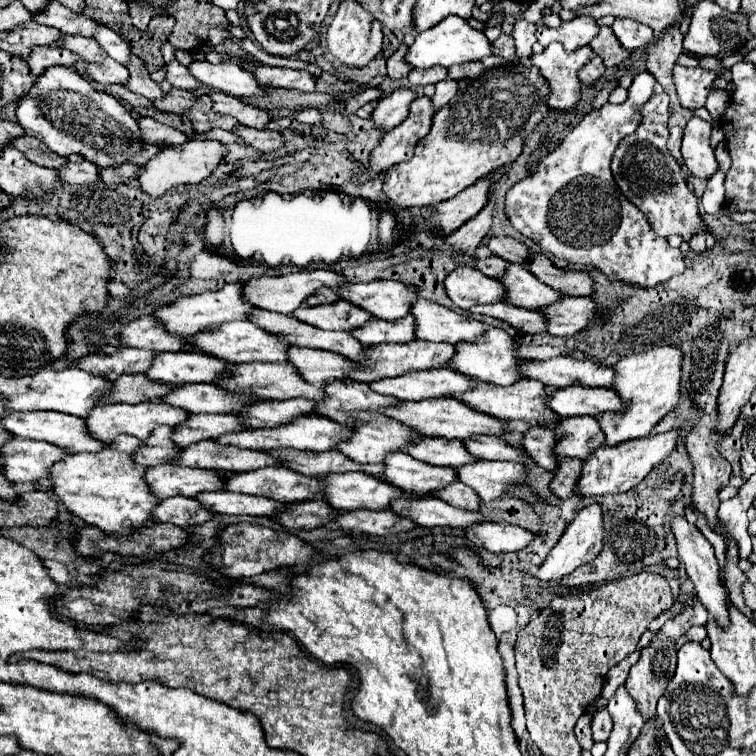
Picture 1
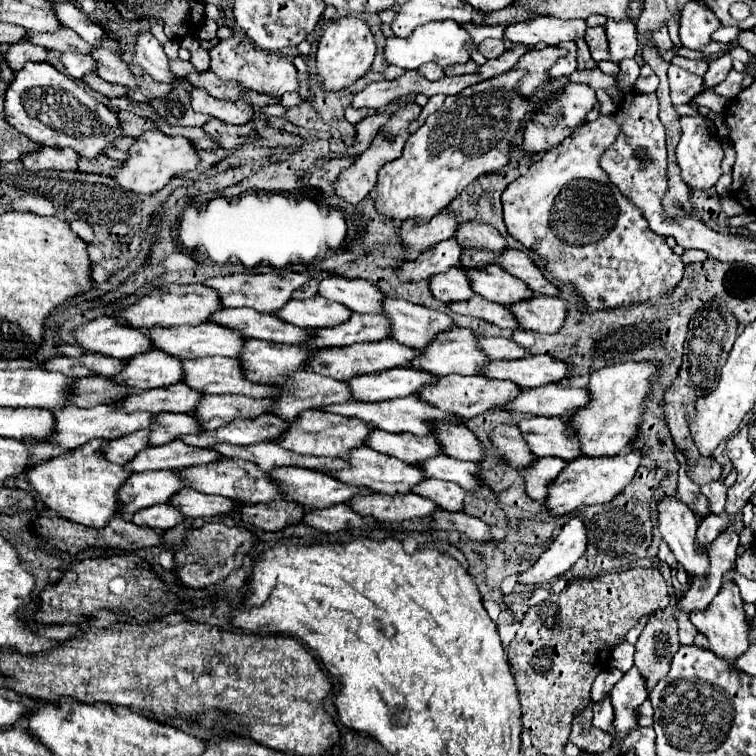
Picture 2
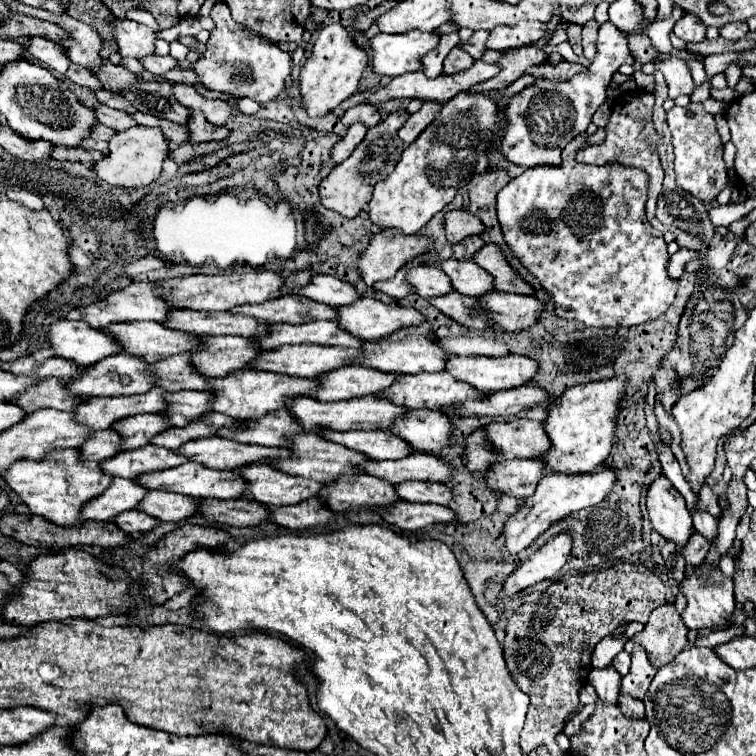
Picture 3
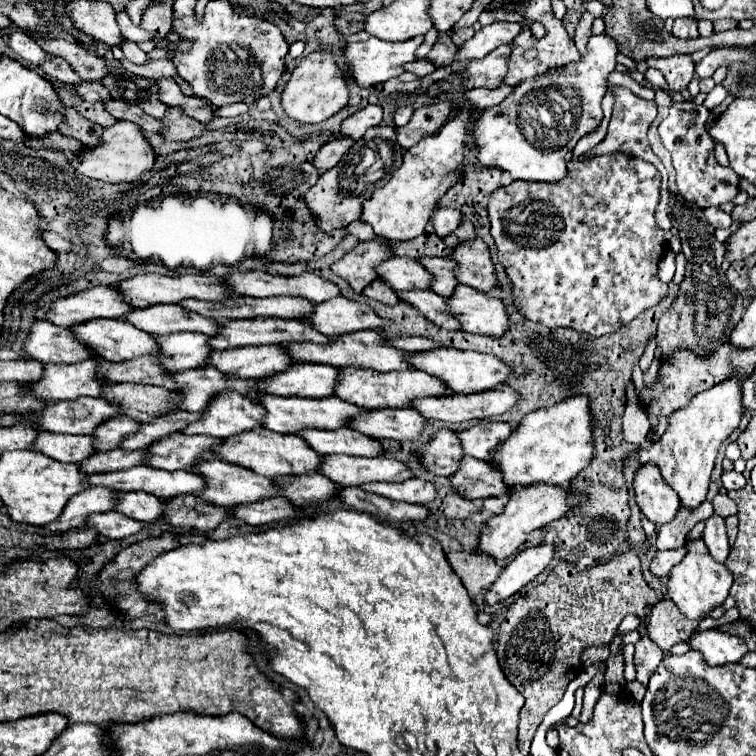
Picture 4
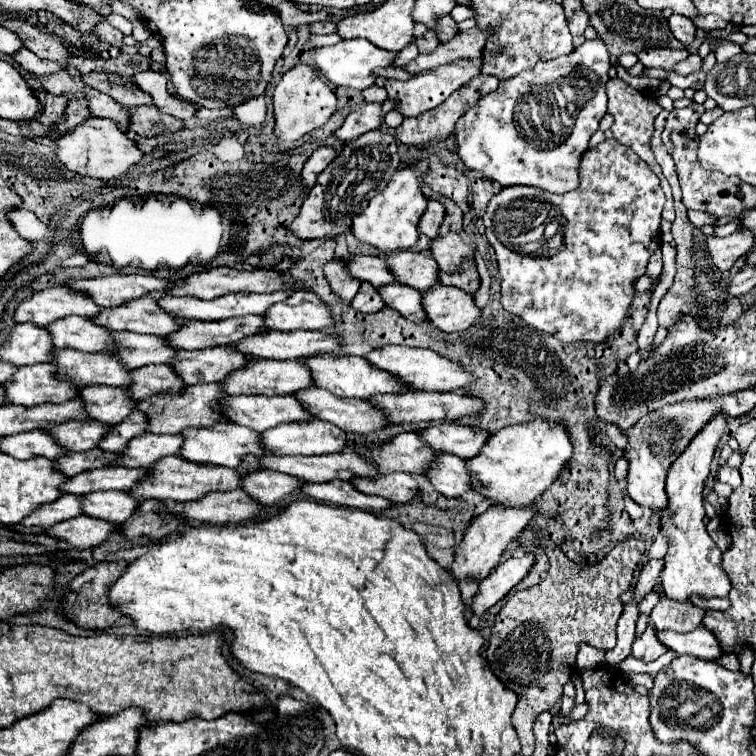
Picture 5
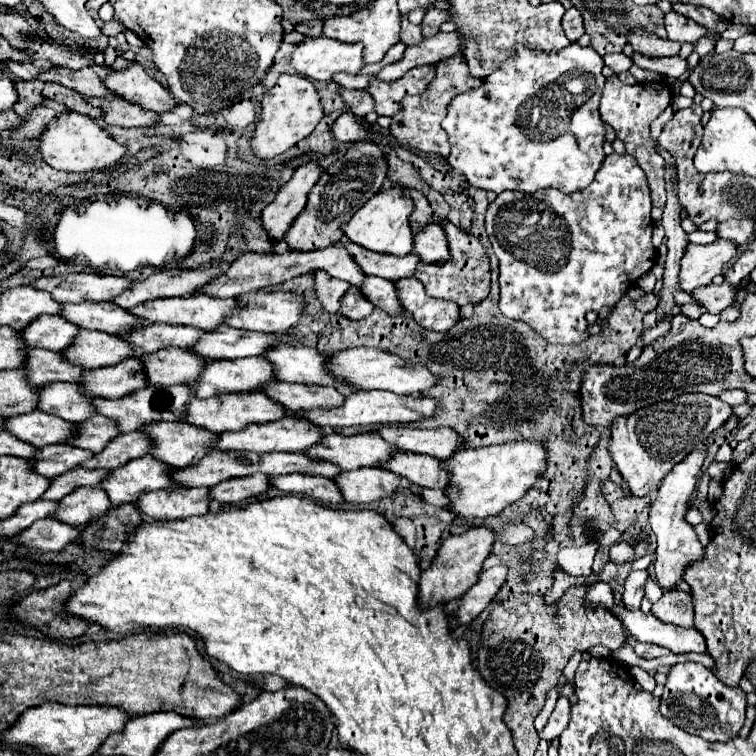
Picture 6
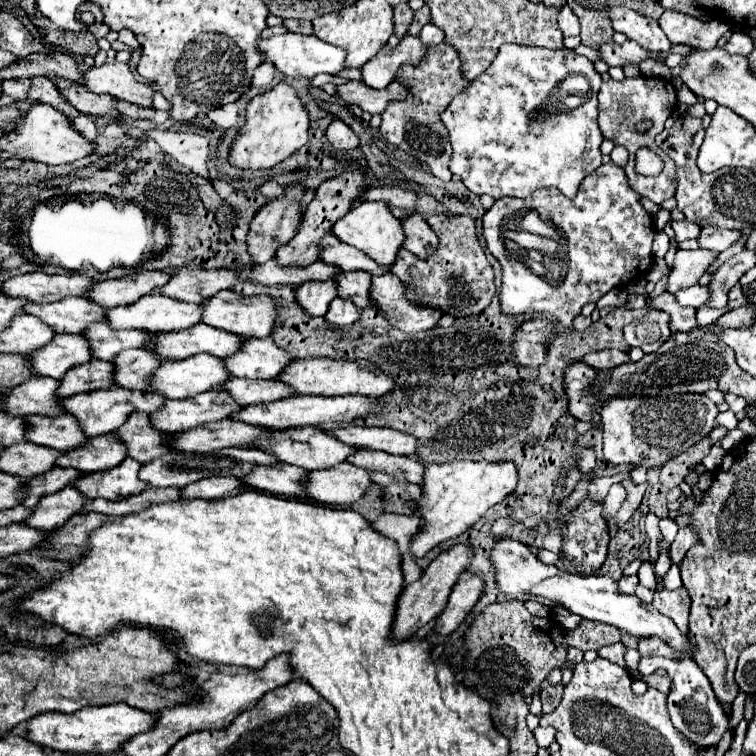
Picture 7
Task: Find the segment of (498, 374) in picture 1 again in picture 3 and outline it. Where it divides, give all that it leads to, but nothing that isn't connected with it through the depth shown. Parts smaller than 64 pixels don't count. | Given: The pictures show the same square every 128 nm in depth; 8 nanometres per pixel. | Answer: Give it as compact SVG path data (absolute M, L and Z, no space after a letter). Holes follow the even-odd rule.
M424 322L418 328L404 328L400 332L392 332L386 338L380 340L364 340L360 356L360 366L376 368L380 372L394 372L394 374L420 374L420 372L442 372L444 360L448 360L448 354L436 346L436 338L430 330L430 326Z

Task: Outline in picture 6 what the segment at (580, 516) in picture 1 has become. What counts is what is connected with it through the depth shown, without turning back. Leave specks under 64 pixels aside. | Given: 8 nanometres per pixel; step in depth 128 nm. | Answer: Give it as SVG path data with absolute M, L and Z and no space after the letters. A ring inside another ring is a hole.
M504 564L492 566L478 574L478 582L462 596L460 606L456 610L456 618L460 624L472 622L488 606L488 602L496 596L496 592L504 584L506 574L508 574L508 568Z

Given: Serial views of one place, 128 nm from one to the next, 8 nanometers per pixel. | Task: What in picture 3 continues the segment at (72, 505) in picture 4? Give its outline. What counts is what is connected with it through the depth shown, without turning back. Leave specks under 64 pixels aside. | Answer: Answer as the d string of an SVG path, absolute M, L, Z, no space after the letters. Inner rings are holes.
M112 478L110 486L80 508L80 520L112 520L112 516L136 508L148 490L126 478Z

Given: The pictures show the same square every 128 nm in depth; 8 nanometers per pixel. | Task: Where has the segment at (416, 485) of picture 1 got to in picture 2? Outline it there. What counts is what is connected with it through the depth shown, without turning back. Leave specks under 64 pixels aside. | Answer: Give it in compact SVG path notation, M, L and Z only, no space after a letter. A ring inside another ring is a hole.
M360 446L360 448L352 448L350 450L350 458L348 458L350 468L348 470L330 470L328 474L334 476L336 480L344 482L344 484L354 484L354 486L366 486L370 490L378 490L378 492L388 492L388 494L408 494L412 484L418 484L418 480L424 480L424 474L418 470L418 466L412 464L404 464L402 460L396 458L388 458L368 446Z

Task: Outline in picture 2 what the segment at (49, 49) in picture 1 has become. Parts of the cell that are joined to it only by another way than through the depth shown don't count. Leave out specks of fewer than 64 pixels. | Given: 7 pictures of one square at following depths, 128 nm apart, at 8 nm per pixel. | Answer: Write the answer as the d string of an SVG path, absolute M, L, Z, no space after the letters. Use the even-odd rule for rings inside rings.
M16 42L16 44L6 46L2 56L12 70L20 70L22 64L26 64L26 62L46 62L48 50L44 50L36 44L30 44L30 42Z

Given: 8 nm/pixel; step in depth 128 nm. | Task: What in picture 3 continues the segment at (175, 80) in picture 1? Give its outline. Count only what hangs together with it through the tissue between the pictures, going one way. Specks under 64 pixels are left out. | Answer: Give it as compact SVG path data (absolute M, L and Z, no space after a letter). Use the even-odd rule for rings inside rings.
M114 18L114 22L110 22L112 30L114 30L114 40L118 44L118 52L120 56L132 56L132 58L144 58L154 54L154 32L138 22L132 20L118 20Z

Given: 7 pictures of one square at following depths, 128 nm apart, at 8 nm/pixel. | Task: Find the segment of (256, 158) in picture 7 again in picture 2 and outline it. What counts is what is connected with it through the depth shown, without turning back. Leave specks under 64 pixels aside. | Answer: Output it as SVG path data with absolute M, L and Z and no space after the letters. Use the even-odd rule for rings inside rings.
M346 16L346 18L338 18L332 24L328 24L324 34L320 36L320 44L316 50L316 74L320 76L322 90L338 92L338 90L346 90L348 86L352 86L358 78L362 78L368 72L374 60L374 54L376 54L374 36L362 20Z

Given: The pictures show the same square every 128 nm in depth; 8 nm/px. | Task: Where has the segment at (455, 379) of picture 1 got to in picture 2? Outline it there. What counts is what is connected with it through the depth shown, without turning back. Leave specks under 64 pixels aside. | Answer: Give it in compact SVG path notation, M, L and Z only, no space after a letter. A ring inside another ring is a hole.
M390 368L388 372L360 374L348 380L350 396L358 402L378 402L416 394L424 384L432 384L436 376L414 368Z

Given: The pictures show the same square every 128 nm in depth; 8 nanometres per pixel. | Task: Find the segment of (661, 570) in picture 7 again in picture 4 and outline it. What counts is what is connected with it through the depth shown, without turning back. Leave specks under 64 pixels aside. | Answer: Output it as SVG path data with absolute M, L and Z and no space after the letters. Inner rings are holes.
M732 376L724 384L716 384L714 388L700 392L688 408L674 412L668 418L668 428L662 434L662 442L649 449L641 449L639 461L658 462L666 484L678 494L682 508L698 508L708 494L708 482L714 468L714 460L720 444L738 428L742 416L742 400L740 400L740 376ZM702 536L698 540L686 540L686 550L688 552L682 558L682 562L678 562L668 574L668 596L686 618L694 620L704 616L708 610L712 610L714 606L720 606L726 600L730 586L734 582L734 576L724 564L716 562L710 556Z

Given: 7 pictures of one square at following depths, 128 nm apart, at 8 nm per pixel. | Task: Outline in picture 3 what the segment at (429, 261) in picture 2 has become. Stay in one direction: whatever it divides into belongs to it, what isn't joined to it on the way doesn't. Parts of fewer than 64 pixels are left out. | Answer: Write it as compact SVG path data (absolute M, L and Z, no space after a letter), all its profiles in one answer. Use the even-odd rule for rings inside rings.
M414 258L414 260L408 262L404 268L400 268L400 272L398 272L394 278L390 278L390 280L382 280L382 282L376 282L374 288L376 288L378 292L388 294L388 296L394 298L394 300L400 300L400 298L408 296L410 292L408 292L408 286L404 284L404 272L406 272L408 268L412 268L412 264L420 264L420 262L422 262L422 258Z

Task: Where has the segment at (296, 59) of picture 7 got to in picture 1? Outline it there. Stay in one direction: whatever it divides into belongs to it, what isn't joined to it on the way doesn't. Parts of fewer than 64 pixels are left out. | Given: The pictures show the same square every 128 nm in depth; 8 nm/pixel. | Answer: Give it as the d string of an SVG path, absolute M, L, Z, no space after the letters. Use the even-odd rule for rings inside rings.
M448 16L440 20L436 26L420 32L414 42L408 46L404 54L404 62L408 62L414 68L432 68L432 66L452 66L452 64L464 64L472 60L480 60L484 56L492 54L492 46L484 32L474 30L464 18L460 16Z

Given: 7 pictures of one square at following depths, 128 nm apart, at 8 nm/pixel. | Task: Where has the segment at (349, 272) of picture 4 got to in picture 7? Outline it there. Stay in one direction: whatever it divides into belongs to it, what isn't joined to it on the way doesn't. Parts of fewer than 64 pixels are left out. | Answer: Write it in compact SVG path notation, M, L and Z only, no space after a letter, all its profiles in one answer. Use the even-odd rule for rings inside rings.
M324 280L324 282L308 282L296 288L296 302L308 316L324 316L328 310L328 304L338 296L336 282Z

